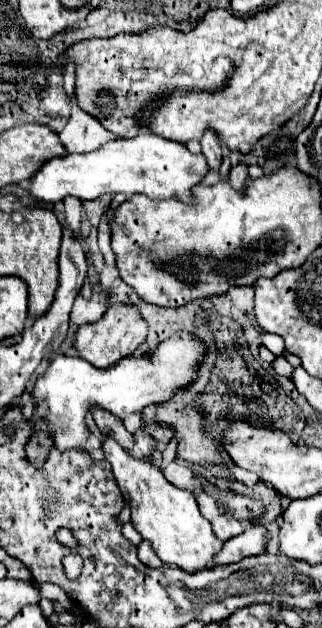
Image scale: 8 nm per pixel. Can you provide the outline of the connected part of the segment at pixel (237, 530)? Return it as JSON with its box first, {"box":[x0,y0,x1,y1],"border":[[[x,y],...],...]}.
{"box":[213,514,243,540],"border":[[[221,514],[219,518],[213,520],[213,534],[219,538],[219,540],[229,540],[229,538],[235,538],[243,532],[243,524],[239,524],[239,520],[235,520],[233,516],[227,516],[227,514]]]}

